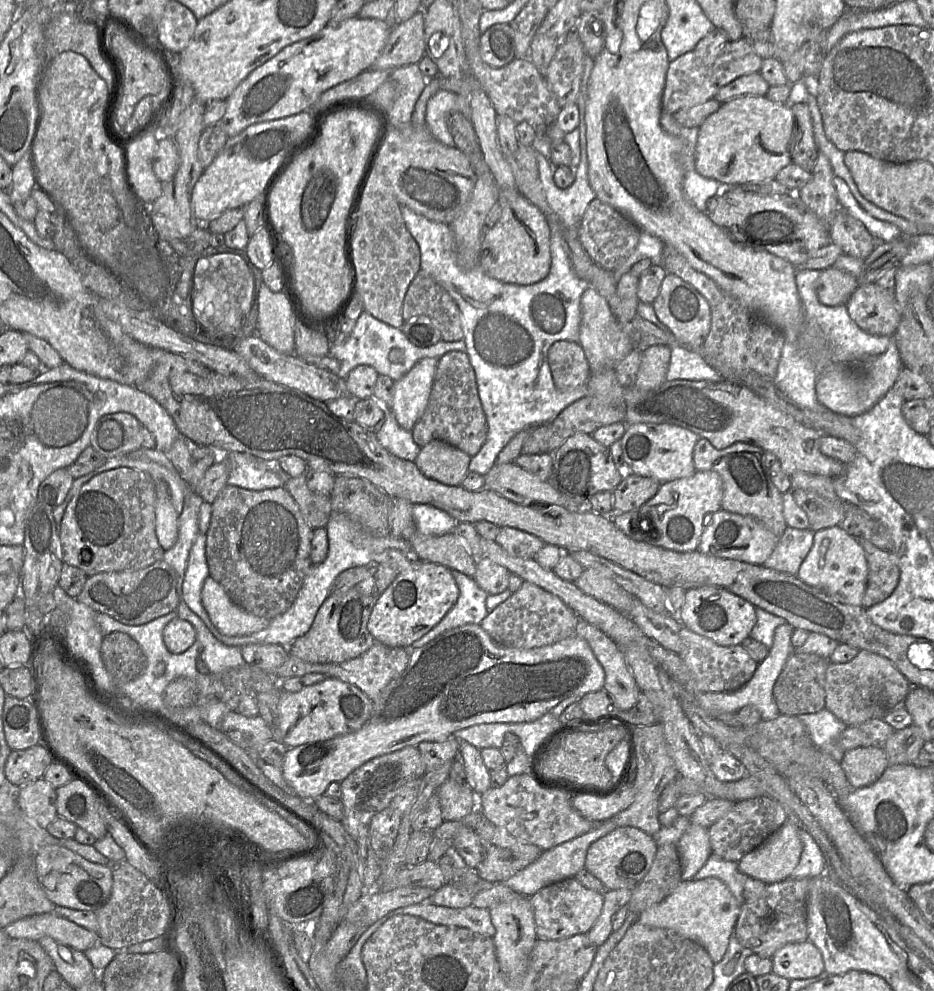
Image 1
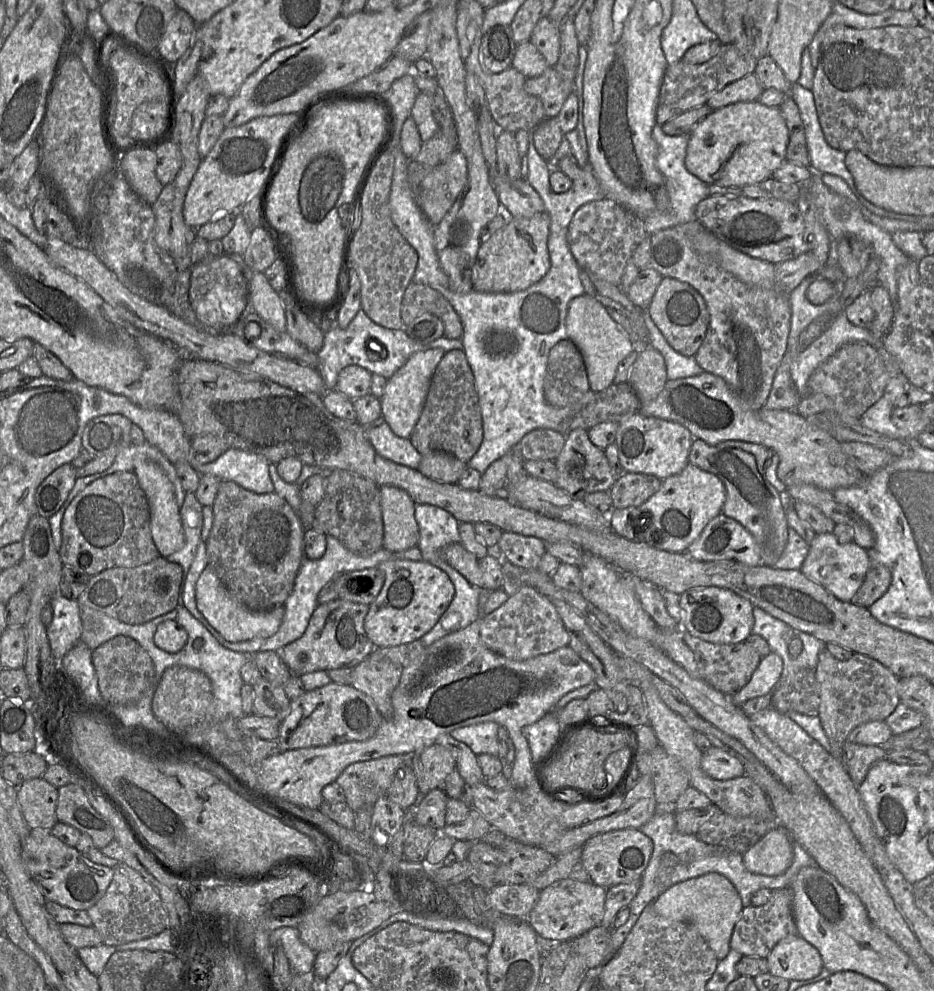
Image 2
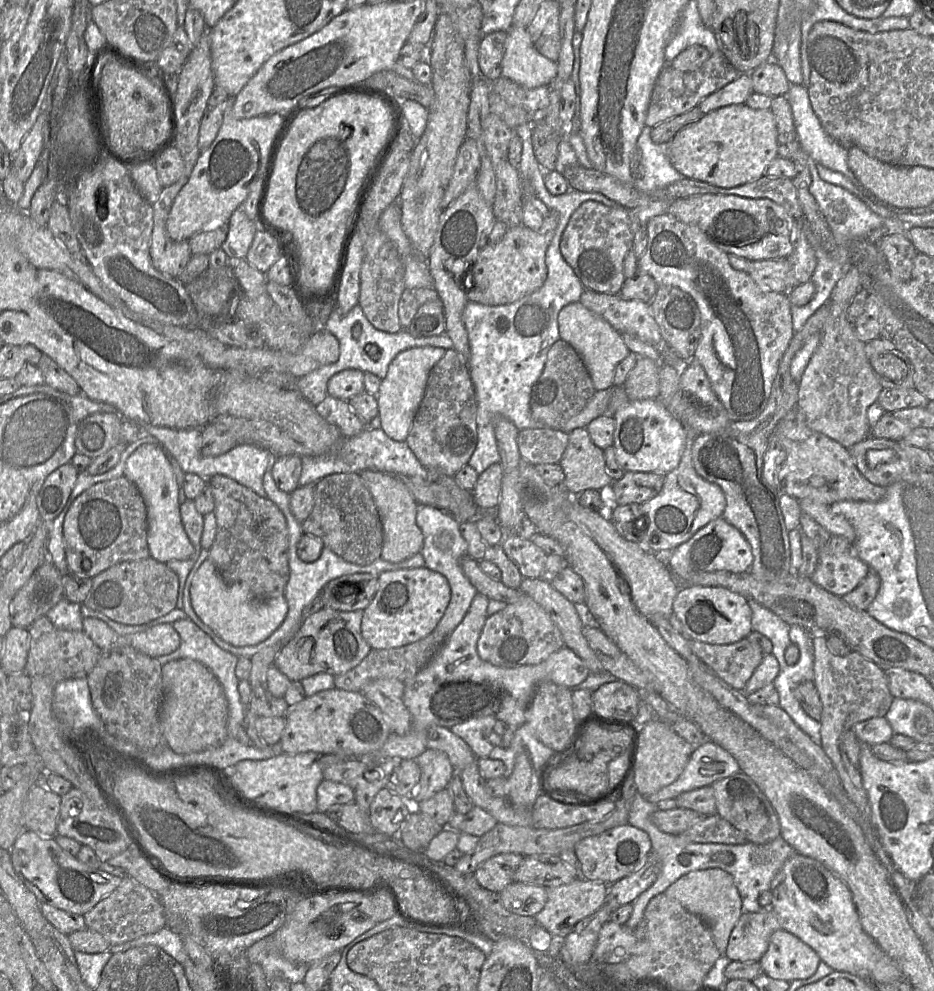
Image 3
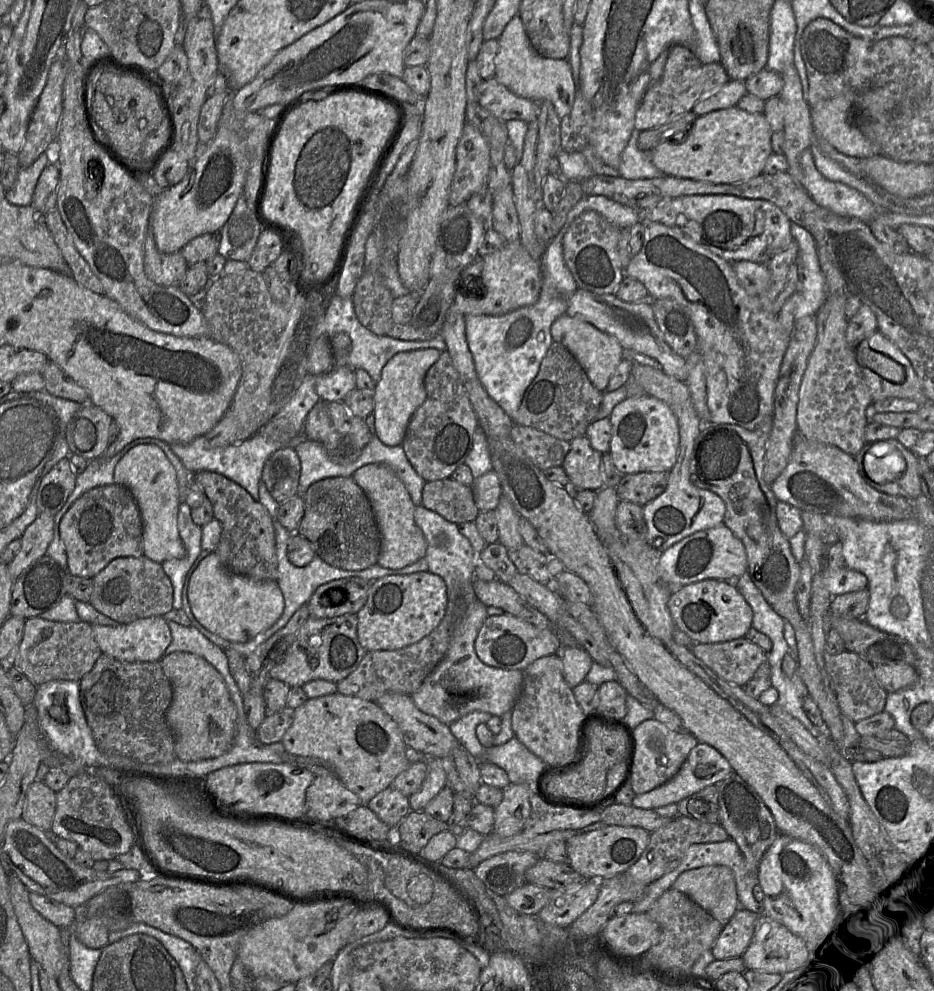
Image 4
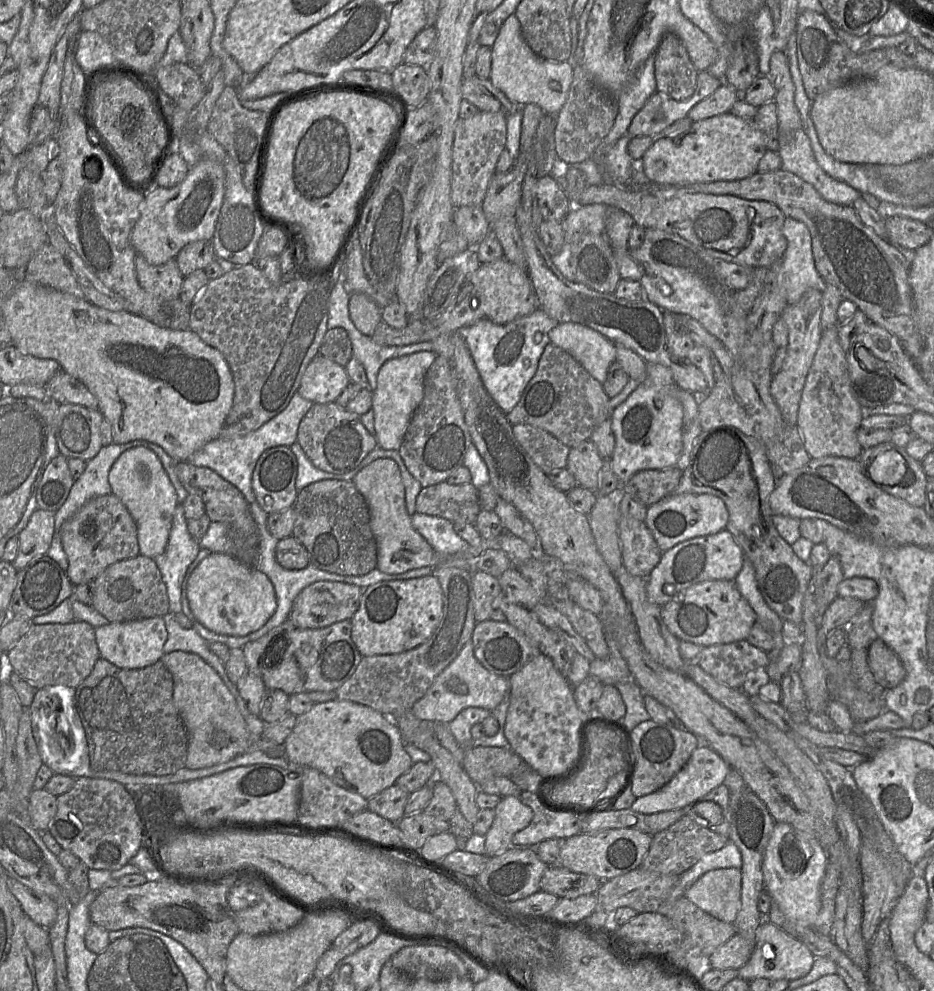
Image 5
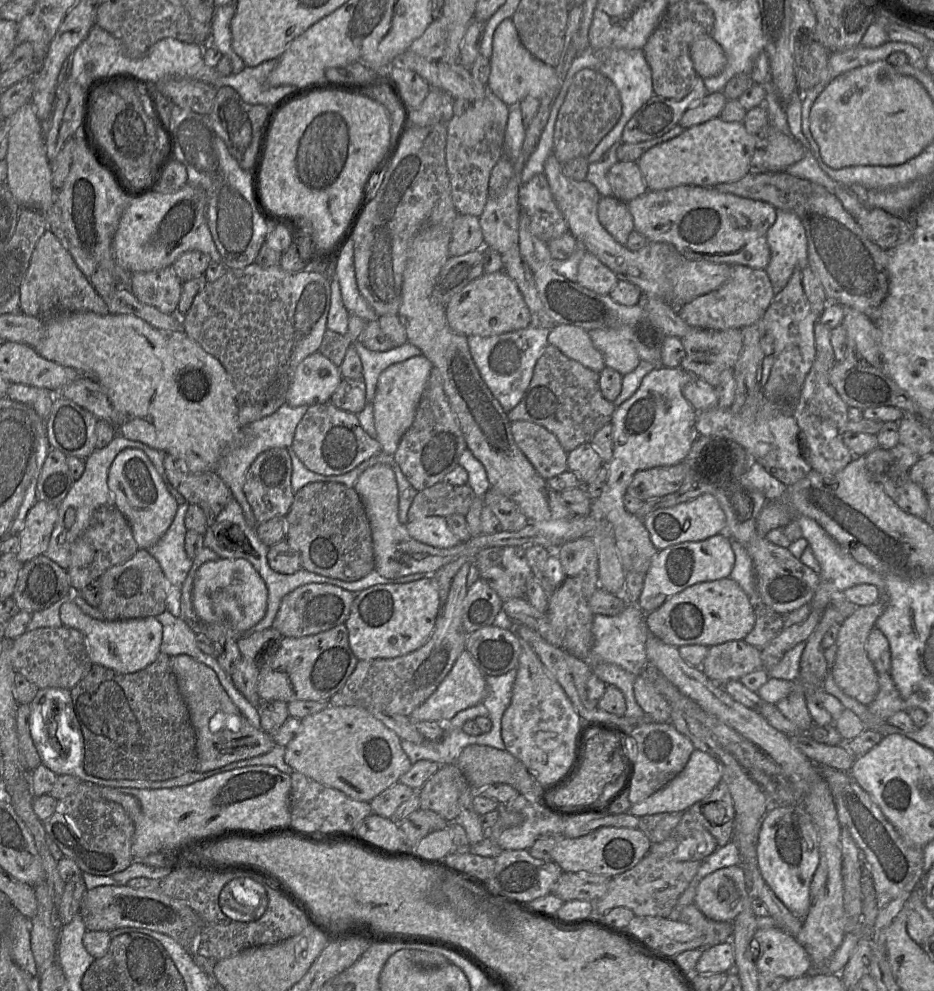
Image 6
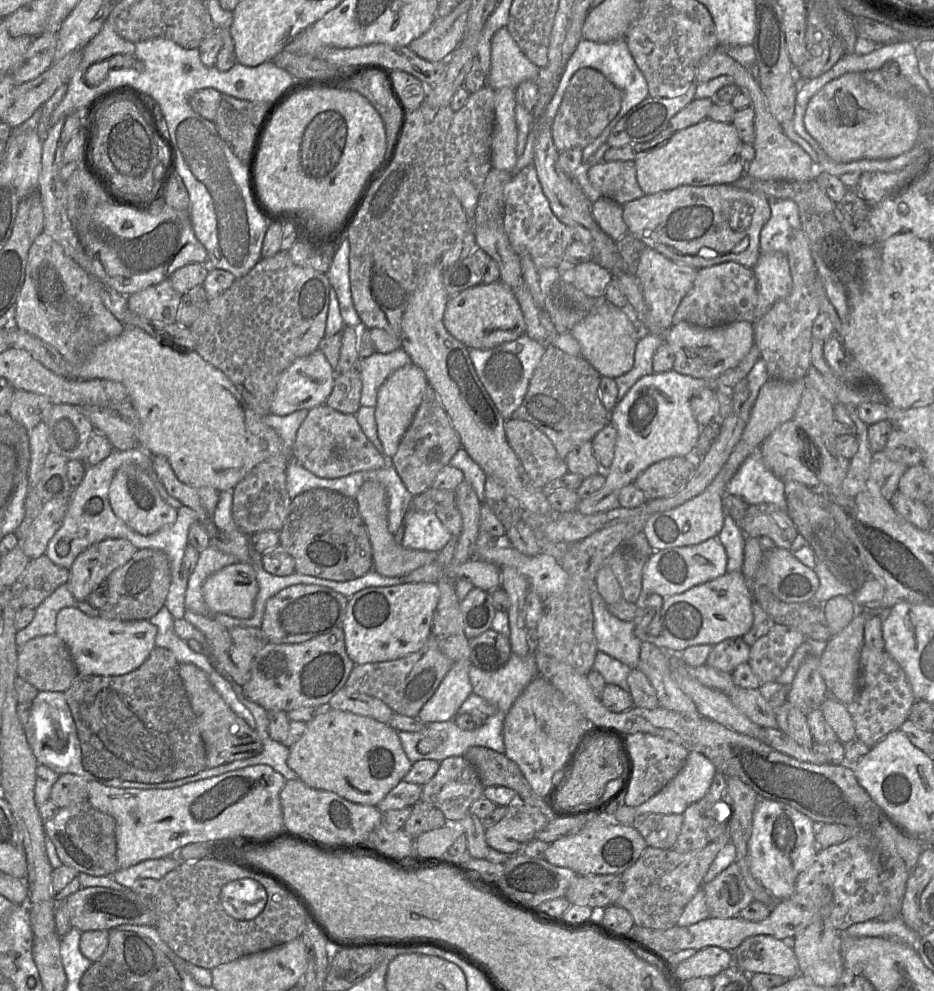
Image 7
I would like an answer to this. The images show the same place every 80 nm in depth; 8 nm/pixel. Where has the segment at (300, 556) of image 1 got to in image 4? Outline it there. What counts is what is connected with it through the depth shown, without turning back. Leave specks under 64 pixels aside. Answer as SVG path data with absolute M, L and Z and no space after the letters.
M199 471L191 477L203 488L213 506L214 518L221 523L222 533L214 553L222 564L234 574L254 580L276 581L278 561L274 519L267 509L243 487L220 473Z

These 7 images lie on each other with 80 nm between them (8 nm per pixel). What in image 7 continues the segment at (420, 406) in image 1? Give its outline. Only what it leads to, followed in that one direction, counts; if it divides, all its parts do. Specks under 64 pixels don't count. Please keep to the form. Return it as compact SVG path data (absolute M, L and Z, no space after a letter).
M411 363L394 371L379 388L374 417L385 455L393 457L397 452L399 443L422 402L427 385L423 370Z

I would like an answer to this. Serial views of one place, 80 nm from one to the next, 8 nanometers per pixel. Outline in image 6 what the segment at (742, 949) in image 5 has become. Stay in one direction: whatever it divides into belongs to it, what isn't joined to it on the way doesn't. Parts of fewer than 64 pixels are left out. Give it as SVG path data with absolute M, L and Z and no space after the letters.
M731 940L703 950L695 967L697 974L728 973L734 970L735 957Z

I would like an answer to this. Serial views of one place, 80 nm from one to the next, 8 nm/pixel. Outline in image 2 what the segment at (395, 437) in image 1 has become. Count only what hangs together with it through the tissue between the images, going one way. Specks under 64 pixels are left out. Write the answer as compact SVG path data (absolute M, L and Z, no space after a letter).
M385 421L380 426L366 430L365 435L377 454L409 468L418 469L422 455L408 438L398 437Z

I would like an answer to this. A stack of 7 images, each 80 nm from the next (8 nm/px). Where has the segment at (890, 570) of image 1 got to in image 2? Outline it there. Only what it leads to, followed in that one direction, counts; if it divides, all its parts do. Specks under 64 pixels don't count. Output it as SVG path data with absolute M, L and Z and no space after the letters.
M871 559L866 577L851 603L869 608L886 593L891 580L890 570L885 565Z

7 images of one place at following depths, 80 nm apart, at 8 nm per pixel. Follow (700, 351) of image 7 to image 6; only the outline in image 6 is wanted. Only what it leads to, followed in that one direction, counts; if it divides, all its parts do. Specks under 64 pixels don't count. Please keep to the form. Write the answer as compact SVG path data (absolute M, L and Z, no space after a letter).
M691 328L681 338L685 356L681 360L680 368L699 377L715 387L719 383L723 371L733 370L743 346L742 330L730 328L726 330L707 330Z

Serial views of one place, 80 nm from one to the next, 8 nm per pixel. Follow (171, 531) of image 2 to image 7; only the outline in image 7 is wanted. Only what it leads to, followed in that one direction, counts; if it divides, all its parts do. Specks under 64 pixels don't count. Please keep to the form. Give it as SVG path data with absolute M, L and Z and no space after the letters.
M124 464L117 470L109 486L108 498L115 515L142 535L153 534L177 519L177 509L162 499L148 472L137 464Z

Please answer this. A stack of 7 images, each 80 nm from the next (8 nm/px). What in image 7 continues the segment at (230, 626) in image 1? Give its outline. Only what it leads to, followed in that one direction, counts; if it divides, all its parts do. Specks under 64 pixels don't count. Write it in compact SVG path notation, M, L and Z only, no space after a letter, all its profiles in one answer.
M244 562L225 566L210 575L203 585L204 601L211 613L241 619L253 615L258 591L256 572Z

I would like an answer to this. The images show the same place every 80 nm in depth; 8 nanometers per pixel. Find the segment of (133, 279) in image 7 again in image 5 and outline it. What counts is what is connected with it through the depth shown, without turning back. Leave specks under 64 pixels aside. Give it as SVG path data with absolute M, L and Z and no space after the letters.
M201 159L190 168L187 177L172 188L155 187L144 198L141 214L135 223L130 242L137 255L141 255L151 265L162 265L175 259L179 252L189 243L206 240L211 241L215 232L216 222L225 195L226 174L222 164L210 159Z

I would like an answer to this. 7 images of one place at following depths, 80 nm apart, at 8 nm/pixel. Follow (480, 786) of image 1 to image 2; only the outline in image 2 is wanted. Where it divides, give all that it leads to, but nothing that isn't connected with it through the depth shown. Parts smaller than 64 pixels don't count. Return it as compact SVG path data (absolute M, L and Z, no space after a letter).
M441 734L436 738L435 744L451 751L455 759L455 768L467 784L485 782L478 756L465 743L454 739L450 734Z

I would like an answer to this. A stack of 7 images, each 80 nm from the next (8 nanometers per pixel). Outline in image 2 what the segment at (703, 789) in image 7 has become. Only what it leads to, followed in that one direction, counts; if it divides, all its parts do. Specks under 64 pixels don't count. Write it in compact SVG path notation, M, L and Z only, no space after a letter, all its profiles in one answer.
M713 745L703 752L701 767L708 776L720 781L745 775L744 765L737 757Z

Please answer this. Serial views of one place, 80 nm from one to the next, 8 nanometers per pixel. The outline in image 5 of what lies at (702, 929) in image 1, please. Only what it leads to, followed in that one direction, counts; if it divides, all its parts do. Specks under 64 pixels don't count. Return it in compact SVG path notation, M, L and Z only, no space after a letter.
M719 868L706 872L684 893L711 916L733 924L741 909L741 871Z

